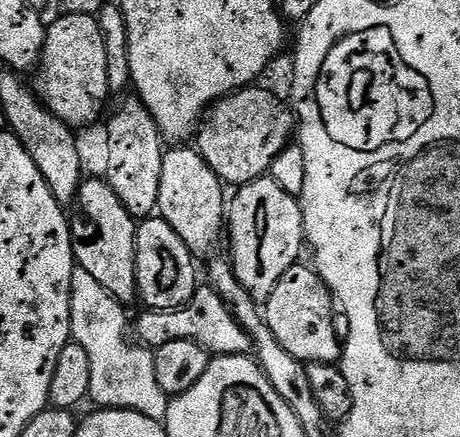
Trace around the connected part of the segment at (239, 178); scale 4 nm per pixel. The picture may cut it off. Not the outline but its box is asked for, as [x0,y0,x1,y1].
[195,88,295,187]

